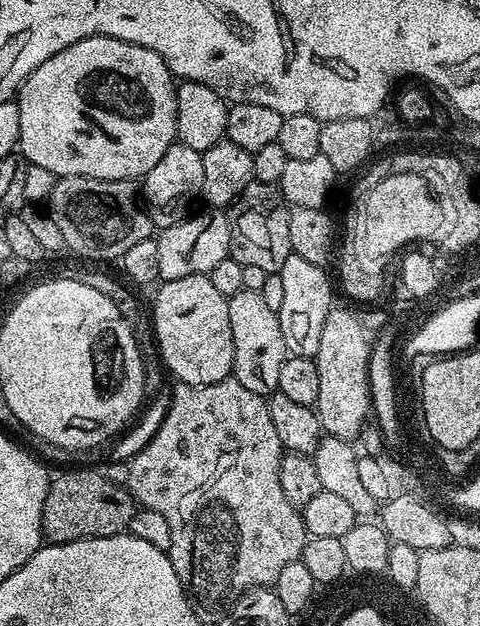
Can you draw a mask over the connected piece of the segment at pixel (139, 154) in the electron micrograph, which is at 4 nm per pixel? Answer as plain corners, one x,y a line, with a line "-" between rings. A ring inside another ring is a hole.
89,36
64,50
60,54
52,54
48,62
36,66
32,74
19,86
16,93
16,103
20,110
20,142
19,149
27,161
36,166
44,166
44,170
52,170
56,177
87,176
97,180
133,180
146,175
160,158
164,158
164,150
175,143
178,131
176,130
176,80
170,75
168,66
160,54
148,50
144,46
136,46
132,42
124,42
120,38
111,36

